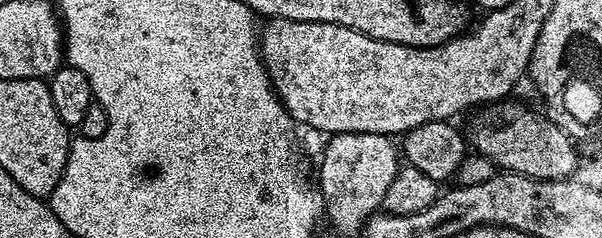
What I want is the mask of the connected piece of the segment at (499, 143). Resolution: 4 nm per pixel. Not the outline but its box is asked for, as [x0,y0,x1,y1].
[475,112,578,180]

